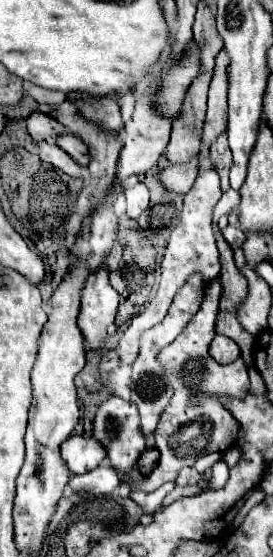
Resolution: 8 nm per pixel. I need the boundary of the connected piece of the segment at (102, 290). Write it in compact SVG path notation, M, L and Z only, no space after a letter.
M107 266L91 272L81 290L81 314L79 328L87 340L87 348L103 348L107 326L115 320L119 306L119 294L109 282Z

